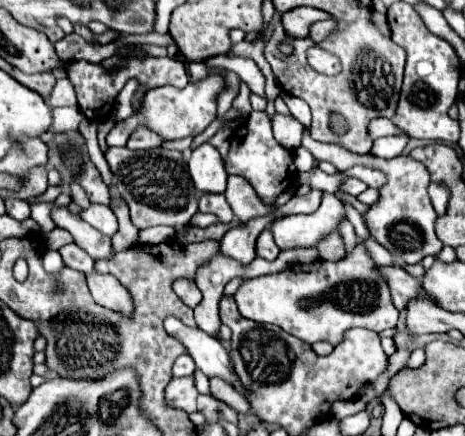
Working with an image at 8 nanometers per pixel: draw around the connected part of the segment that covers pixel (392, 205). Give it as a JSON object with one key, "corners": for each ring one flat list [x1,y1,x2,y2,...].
{"corners":[[308,132,302,138,302,146,308,148,316,160,326,160,332,166,336,166,338,170,348,170,356,164,364,164,364,166,374,166,388,176,386,186,380,190,380,200,376,204,372,204,370,210,366,212,366,224,368,224,372,238,378,244,382,244,392,256,400,258,398,262,408,262,408,264,420,262,424,256,432,254,434,250,442,250,442,242,438,242,438,238,434,234,436,212,434,212,430,196,426,192,428,184,430,184,430,174,422,166,422,162,414,162,414,158,404,156,404,154,396,156,392,160,376,158,372,154,364,154,364,156,350,154,348,150,342,150,340,146,314,142]]}

